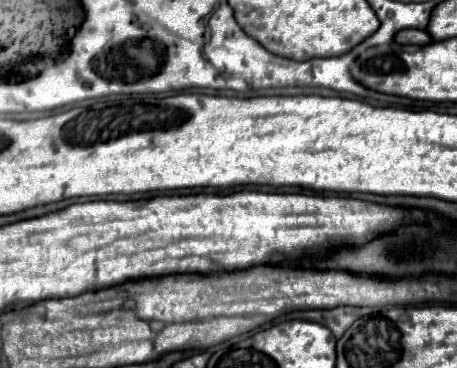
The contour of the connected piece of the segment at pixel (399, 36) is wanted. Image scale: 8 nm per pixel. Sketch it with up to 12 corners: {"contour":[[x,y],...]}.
{"contour":[[417,29],[395,33],[395,43],[425,45],[429,35]]}

